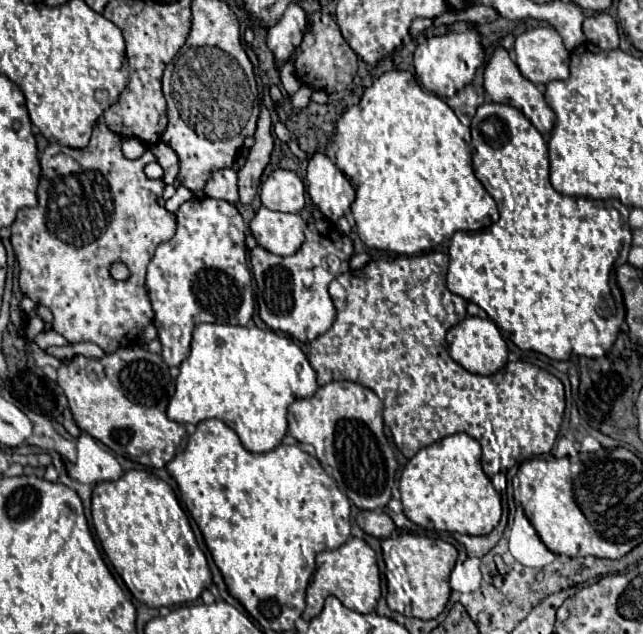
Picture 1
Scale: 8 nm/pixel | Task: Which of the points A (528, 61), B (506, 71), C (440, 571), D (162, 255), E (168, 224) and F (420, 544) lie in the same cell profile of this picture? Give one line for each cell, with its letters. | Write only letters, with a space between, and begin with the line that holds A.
A
B
C F
D
E

